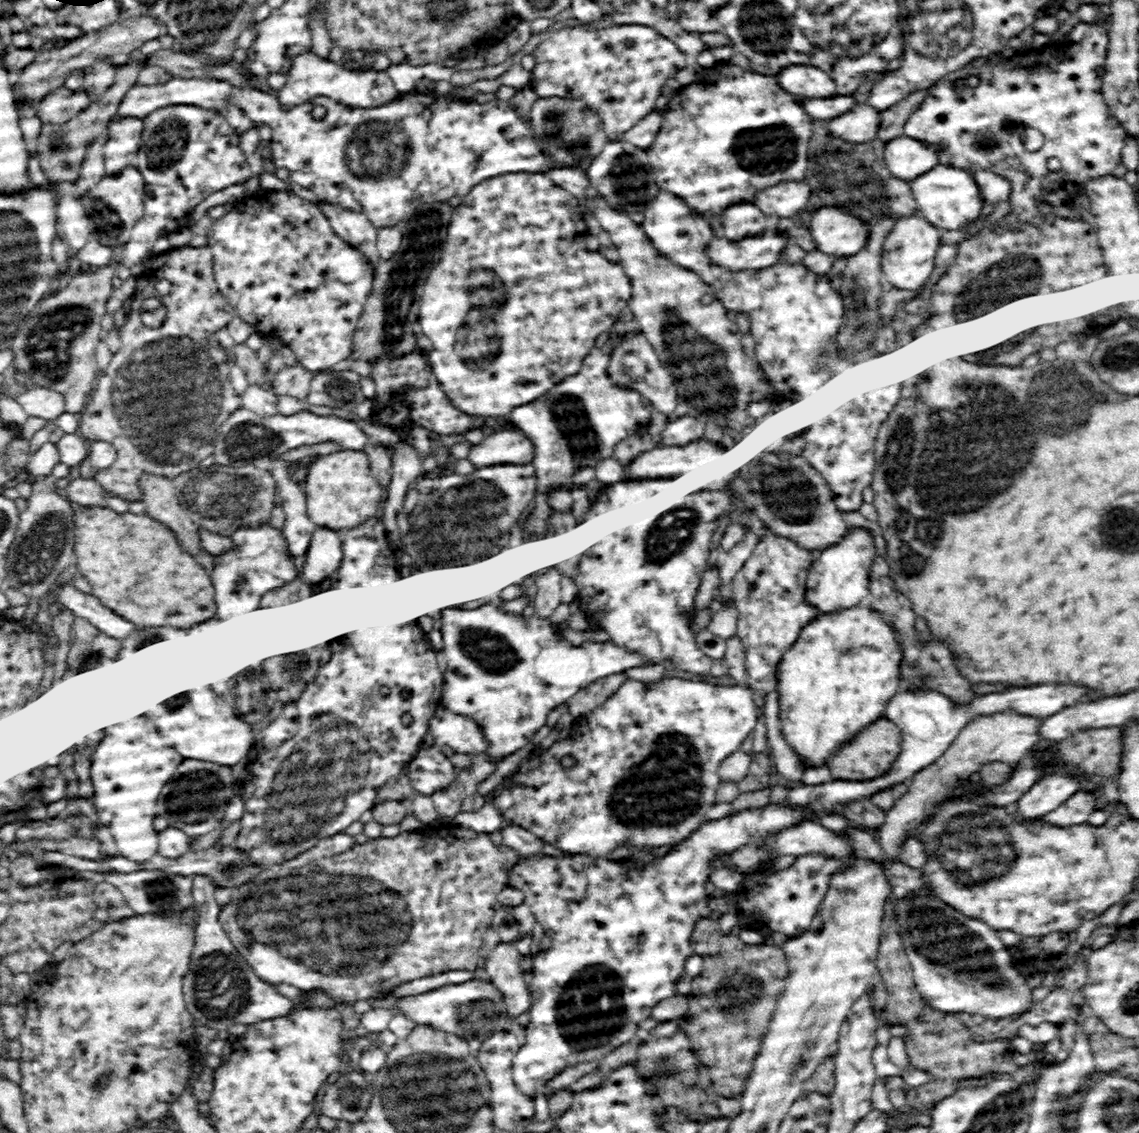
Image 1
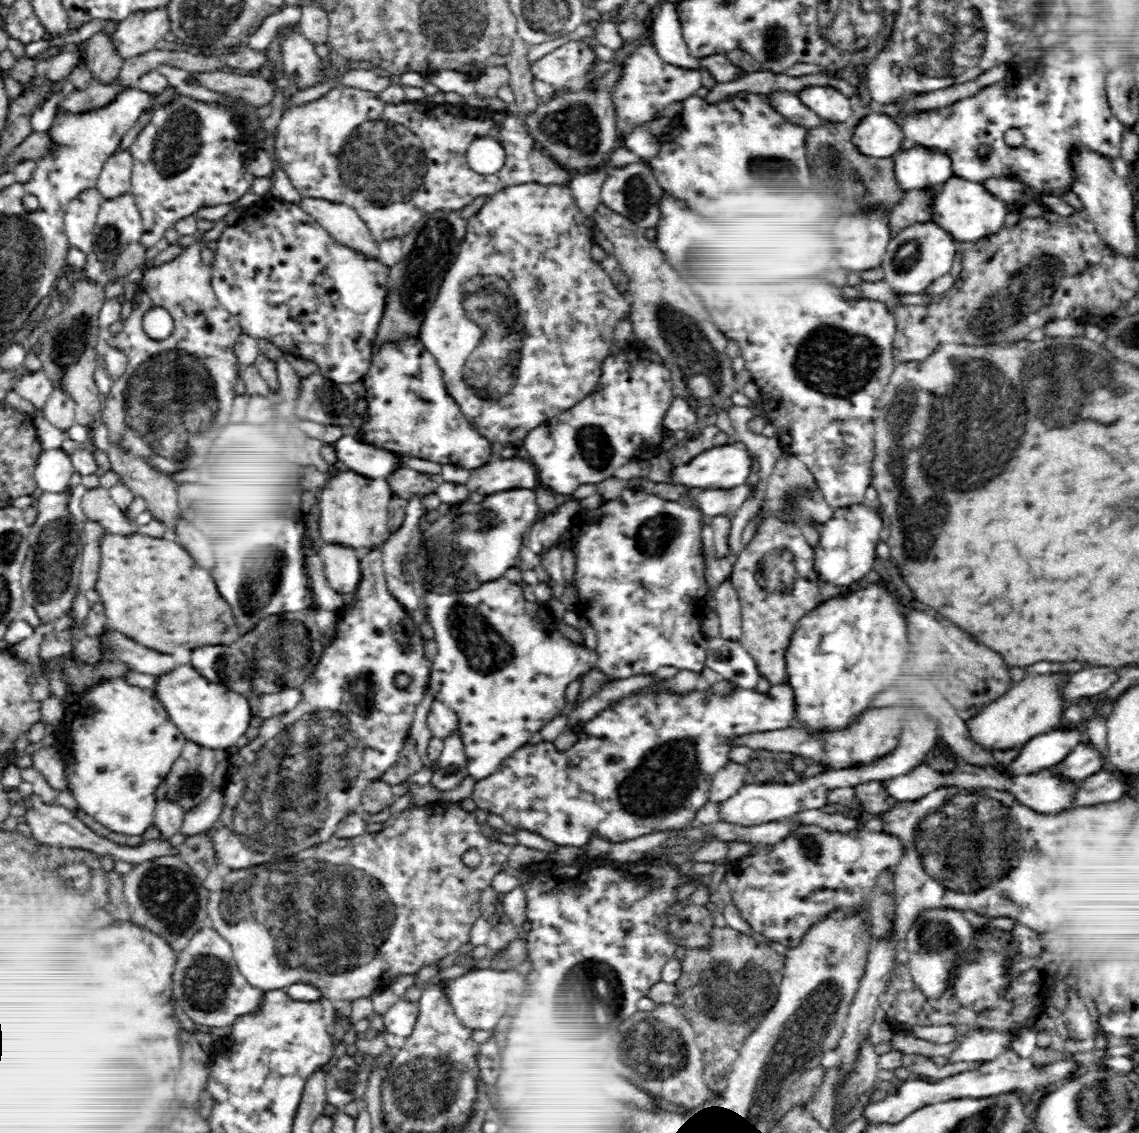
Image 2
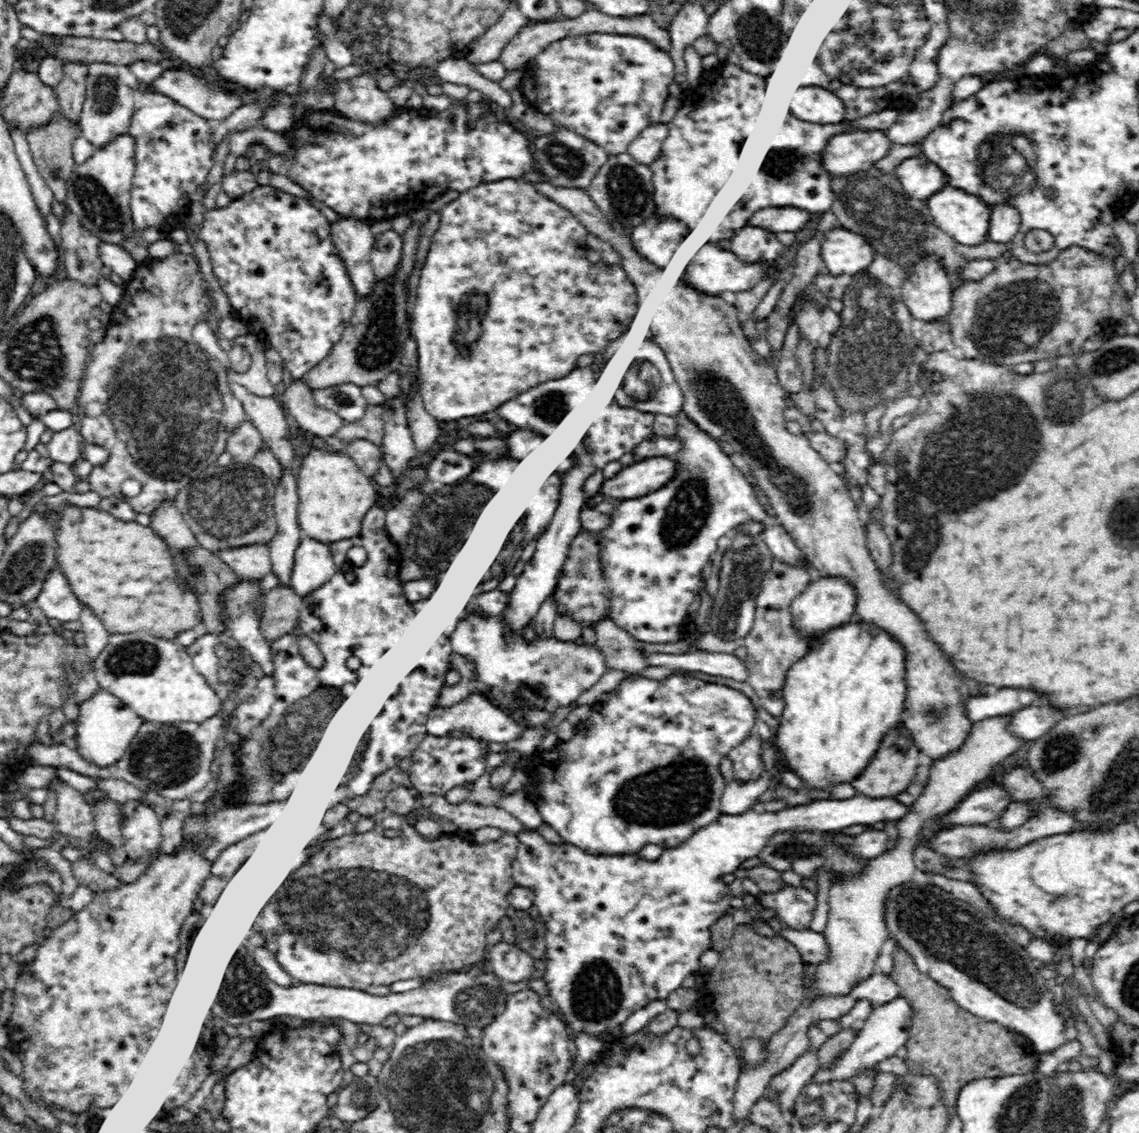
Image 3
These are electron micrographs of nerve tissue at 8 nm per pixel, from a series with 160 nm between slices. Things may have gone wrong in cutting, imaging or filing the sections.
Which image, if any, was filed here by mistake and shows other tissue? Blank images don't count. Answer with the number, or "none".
none

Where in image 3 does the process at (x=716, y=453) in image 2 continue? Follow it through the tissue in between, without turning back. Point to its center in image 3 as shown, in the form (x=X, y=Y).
(x=639, y=480)

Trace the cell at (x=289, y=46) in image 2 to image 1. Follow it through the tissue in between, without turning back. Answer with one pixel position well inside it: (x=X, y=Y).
(x=312, y=76)

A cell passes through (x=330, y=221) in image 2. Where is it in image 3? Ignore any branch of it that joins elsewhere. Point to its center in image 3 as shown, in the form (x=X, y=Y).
(x=353, y=239)

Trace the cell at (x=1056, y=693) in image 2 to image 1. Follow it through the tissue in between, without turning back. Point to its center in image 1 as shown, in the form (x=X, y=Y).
(x=1007, y=737)

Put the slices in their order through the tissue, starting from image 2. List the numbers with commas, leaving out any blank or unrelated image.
2, 1, 3

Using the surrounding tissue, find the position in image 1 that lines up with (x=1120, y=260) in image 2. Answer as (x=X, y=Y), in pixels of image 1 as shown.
(x=1116, y=249)

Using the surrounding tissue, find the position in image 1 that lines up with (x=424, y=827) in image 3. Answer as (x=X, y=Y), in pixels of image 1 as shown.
(x=417, y=833)

